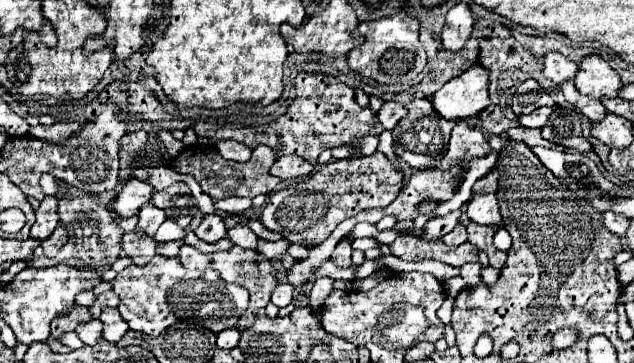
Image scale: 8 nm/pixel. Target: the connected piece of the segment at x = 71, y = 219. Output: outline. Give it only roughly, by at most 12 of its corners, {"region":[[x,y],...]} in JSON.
{"region":[[71,188],[59,198],[69,232],[55,258],[57,264],[105,270],[119,258],[121,228],[95,198]]}

